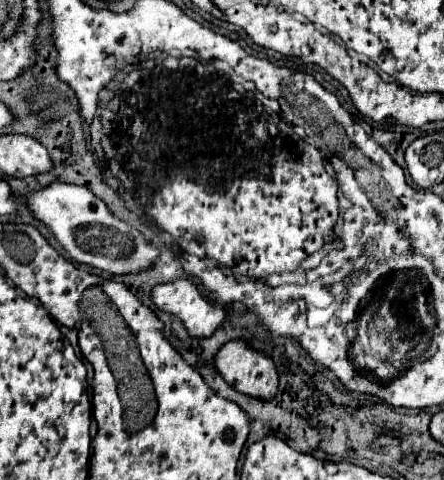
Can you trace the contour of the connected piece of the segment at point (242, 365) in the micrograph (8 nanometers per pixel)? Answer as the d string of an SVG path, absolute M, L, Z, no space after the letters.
M243 341L225 343L215 355L217 373L239 393L259 399L273 399L279 377L267 355L255 353Z

